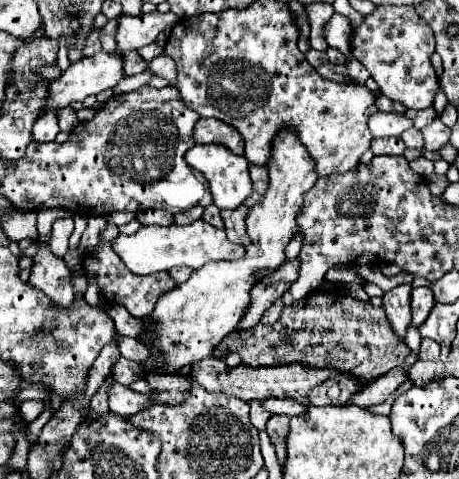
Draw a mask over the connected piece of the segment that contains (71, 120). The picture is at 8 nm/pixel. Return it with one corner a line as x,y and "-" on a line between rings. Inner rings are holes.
65,107
65,111
59,111
59,127
63,133
71,133
77,123
79,123
77,113
71,107

